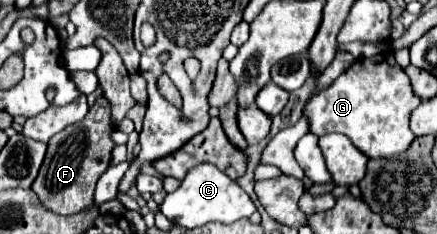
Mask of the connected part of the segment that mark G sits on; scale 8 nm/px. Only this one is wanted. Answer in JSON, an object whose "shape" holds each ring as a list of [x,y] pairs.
{"shape":[[[387,51],[355,61],[329,89],[307,103],[305,113],[311,121],[311,133],[319,137],[327,133],[343,133],[361,153],[379,159],[395,157],[411,145],[415,135],[409,129],[409,115],[419,103],[421,99],[413,93],[409,77],[399,67],[393,53]]]}

